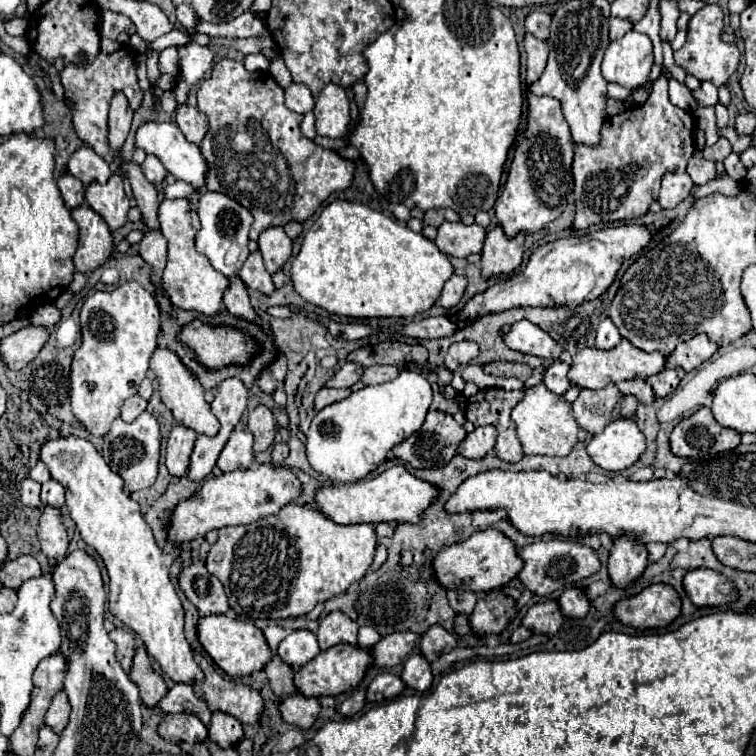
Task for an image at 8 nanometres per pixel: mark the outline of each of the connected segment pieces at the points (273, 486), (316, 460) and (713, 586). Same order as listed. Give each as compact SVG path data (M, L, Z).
M253 464L247 470L235 470L221 476L209 476L197 488L197 492L185 500L181 500L173 516L169 518L167 528L167 542L173 546L181 546L185 542L193 542L203 538L209 530L219 530L223 526L239 526L251 524L263 516L277 514L285 504L293 502L299 496L299 480L295 472L267 466L267 464Z
M401 372L395 380L365 386L349 398L317 412L307 432L307 460L333 482L357 482L375 470L391 448L423 426L431 404L431 384L417 372Z
M697 568L687 572L683 578L683 588L695 606L725 606L737 602L735 586L719 572L709 568Z

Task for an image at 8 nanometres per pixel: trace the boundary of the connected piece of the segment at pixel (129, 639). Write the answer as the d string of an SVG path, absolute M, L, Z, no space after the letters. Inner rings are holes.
M115 628L109 638L115 642L117 646L117 662L121 664L123 672L127 674L129 668L131 668L131 660L133 660L133 654L135 654L135 642L133 642L133 636L131 632L123 630L123 628Z

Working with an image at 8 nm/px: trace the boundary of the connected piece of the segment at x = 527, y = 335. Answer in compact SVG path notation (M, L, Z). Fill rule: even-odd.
M529 320L515 322L511 326L511 332L503 334L503 338L511 350L517 350L523 354L533 354L539 358L555 360L563 352L563 348L547 332L543 332L539 326L531 324Z

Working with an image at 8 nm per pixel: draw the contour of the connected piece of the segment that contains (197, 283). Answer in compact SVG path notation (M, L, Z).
M165 198L159 206L159 224L161 224L161 234L167 238L167 248L169 248L169 256L167 256L167 268L163 272L163 288L169 292L171 302L179 308L185 310L197 310L205 316L213 316L217 312L221 312L221 298L223 298L223 290L227 288L229 280L217 272L209 260L205 256L201 256L195 250L195 234L199 230L199 218L197 212L191 208L187 198L179 198L179 200L171 200Z

